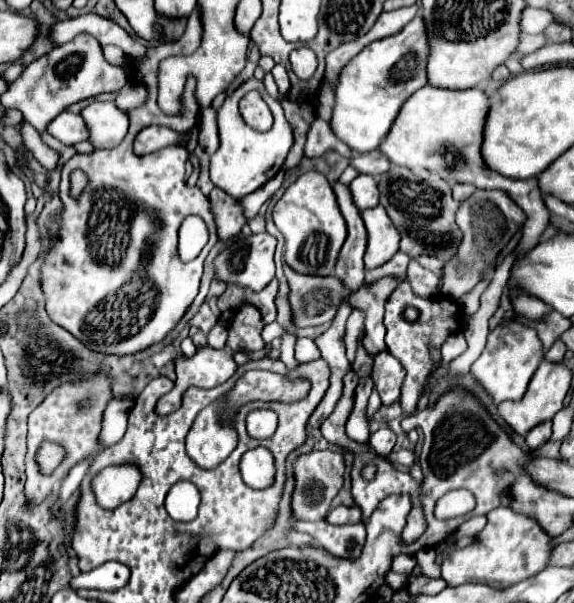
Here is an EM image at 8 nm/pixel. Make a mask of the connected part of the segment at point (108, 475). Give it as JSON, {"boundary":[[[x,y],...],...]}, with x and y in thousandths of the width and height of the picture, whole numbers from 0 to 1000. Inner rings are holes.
{"boundary":[[[185,774],[160,794],[160,818],[167,834],[181,844],[199,844],[220,834],[237,818],[247,794],[237,774]]]}

